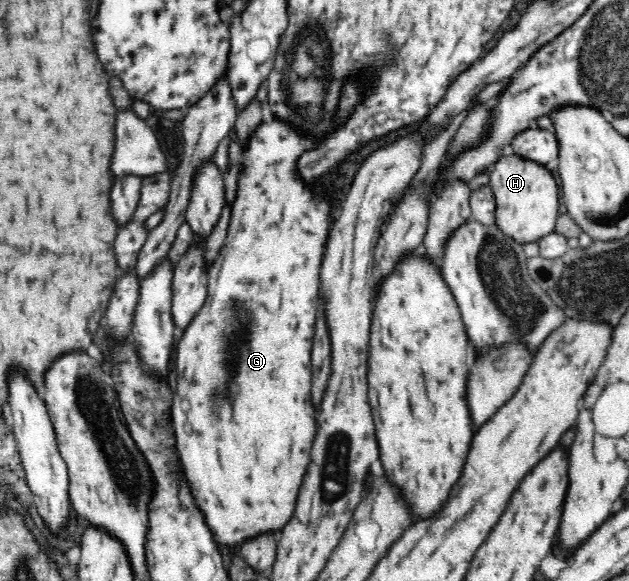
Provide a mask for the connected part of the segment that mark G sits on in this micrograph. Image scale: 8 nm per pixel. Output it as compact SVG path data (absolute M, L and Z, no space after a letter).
M272 116L269 122L262 122L247 141L241 154L243 170L237 179L237 190L226 237L215 262L208 270L207 297L204 305L192 318L190 325L182 333L176 349L176 394L172 397L172 423L177 440L177 452L188 479L190 492L196 500L196 506L202 510L206 525L210 526L214 540L221 547L238 548L243 541L252 540L261 533L278 532L294 513L299 489L310 463L310 452L317 433L316 414L311 400L312 366L311 349L314 337L314 325L318 314L318 295L321 286L321 265L325 243L332 226L330 221L330 203L328 197L320 197L314 188L302 181L298 175L296 161L308 149L316 149L318 142L302 132L294 130L288 122Z

